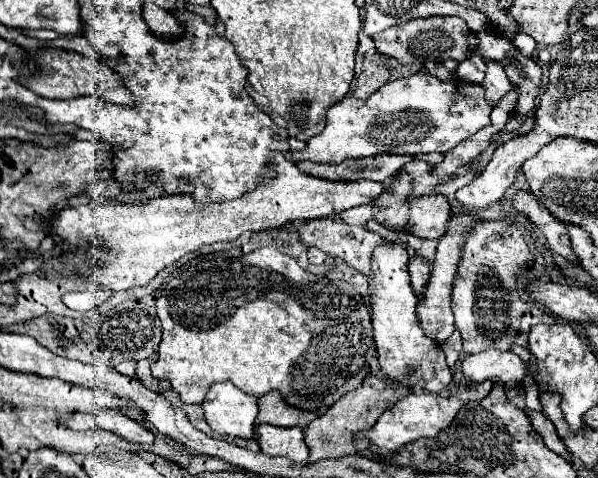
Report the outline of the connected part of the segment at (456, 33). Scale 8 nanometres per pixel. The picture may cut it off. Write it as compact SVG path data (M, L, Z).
M428 17L428 19L412 19L402 25L390 27L372 39L380 55L388 55L404 65L412 65L416 61L418 63L426 63L426 61L442 63L446 59L454 59L460 63L470 53L470 45L468 45L470 33L472 31L468 29L466 21L460 17Z

